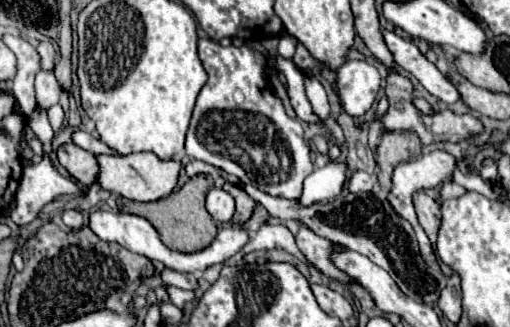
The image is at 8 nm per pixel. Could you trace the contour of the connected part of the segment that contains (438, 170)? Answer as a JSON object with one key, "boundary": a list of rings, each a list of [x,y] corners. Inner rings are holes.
{"boundary":[[[431,150],[423,156],[419,156],[417,160],[413,162],[407,162],[407,164],[399,164],[393,172],[393,190],[389,194],[389,202],[393,204],[395,212],[399,216],[403,216],[405,220],[409,220],[415,228],[415,234],[417,234],[417,240],[419,240],[419,248],[421,248],[421,254],[427,256],[429,252],[433,252],[431,248],[431,242],[425,234],[425,230],[419,226],[417,214],[415,214],[415,204],[413,204],[413,194],[419,192],[419,190],[429,190],[429,188],[437,188],[445,182],[453,182],[453,170],[457,168],[457,158],[445,150]]]}

